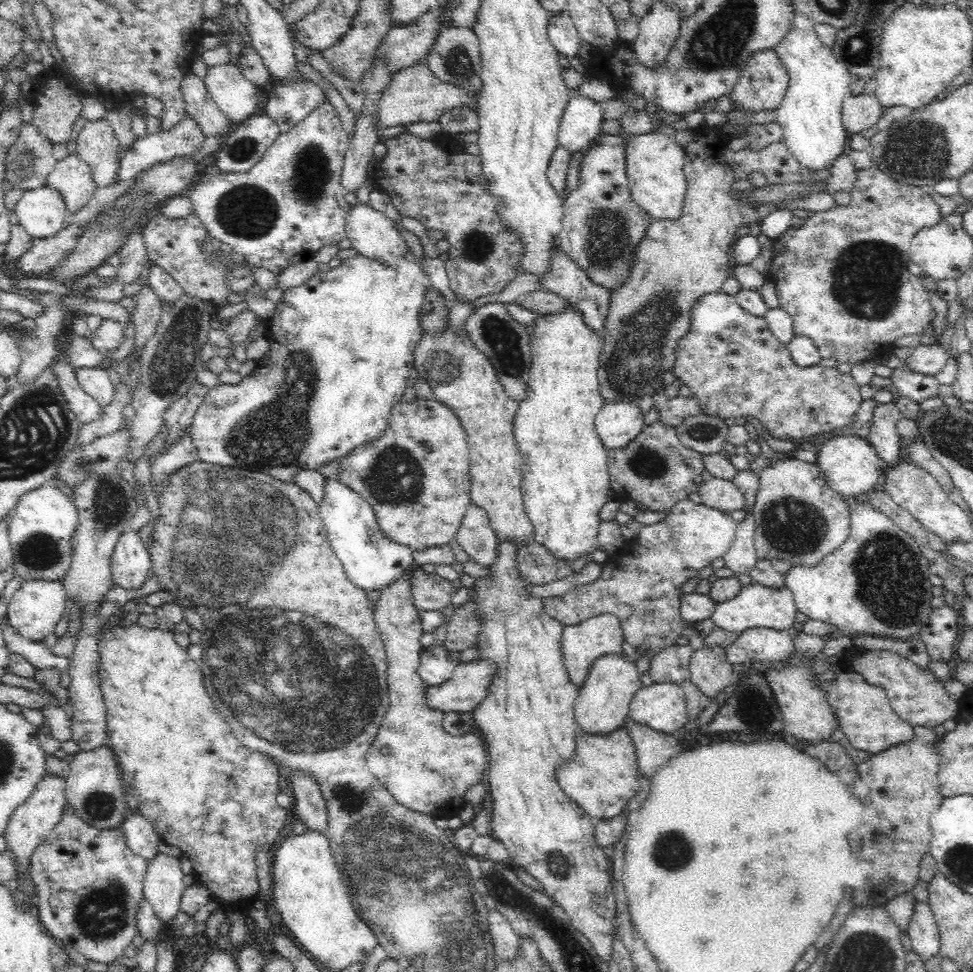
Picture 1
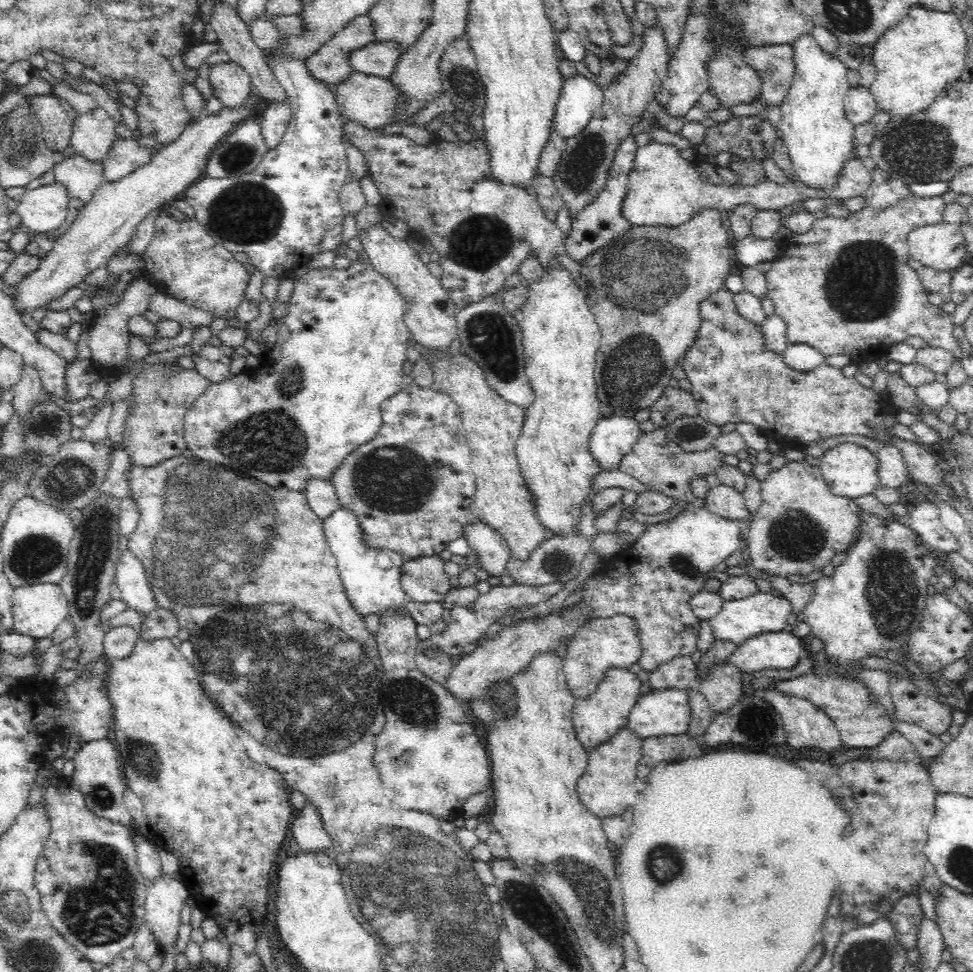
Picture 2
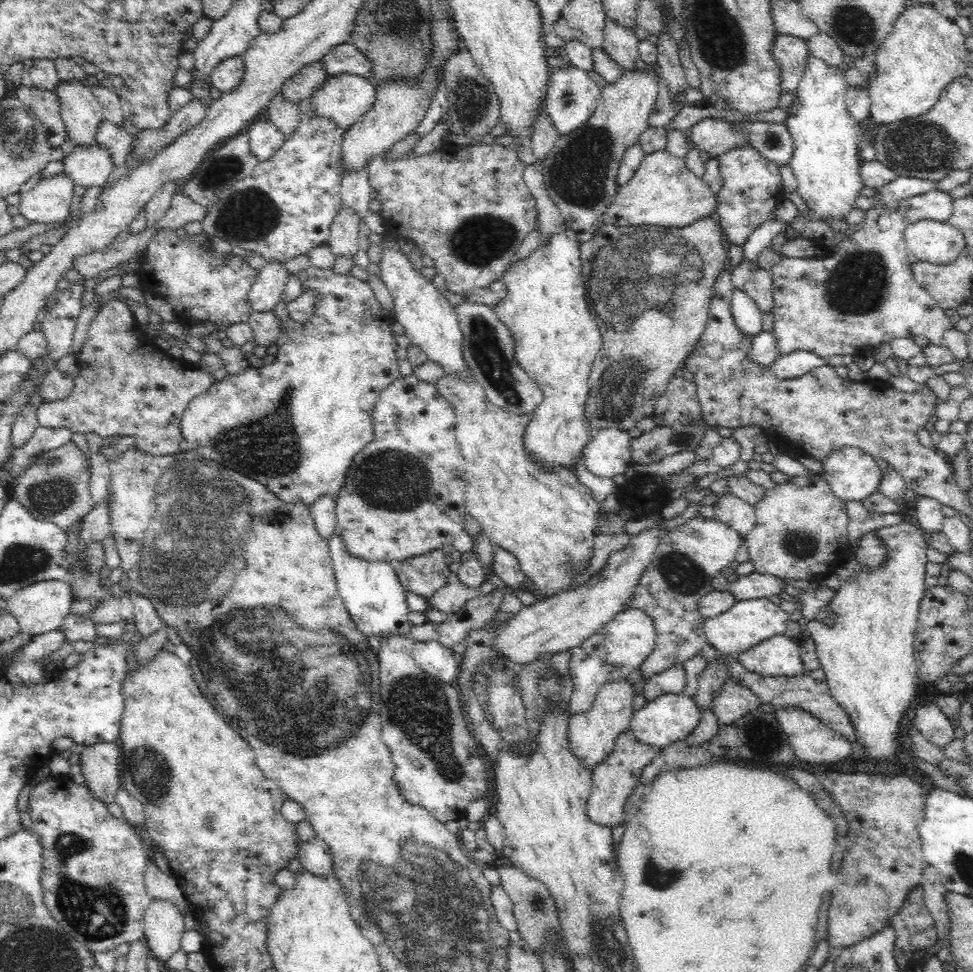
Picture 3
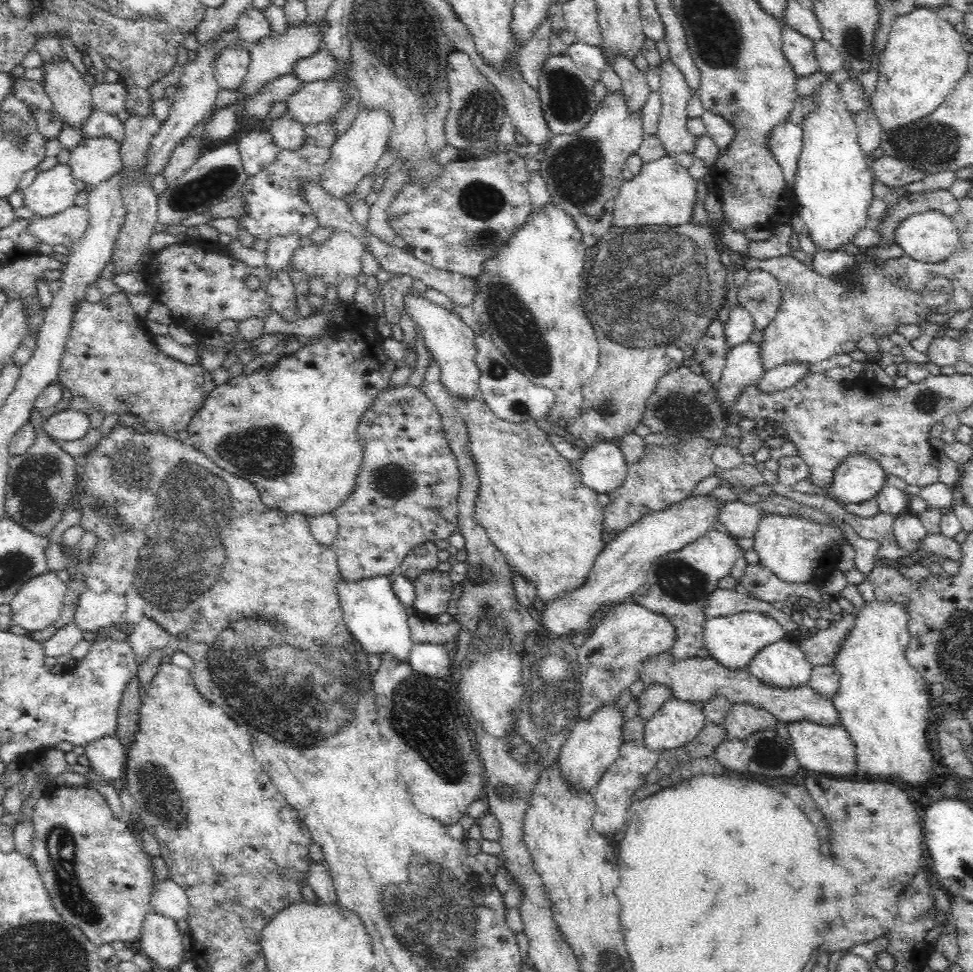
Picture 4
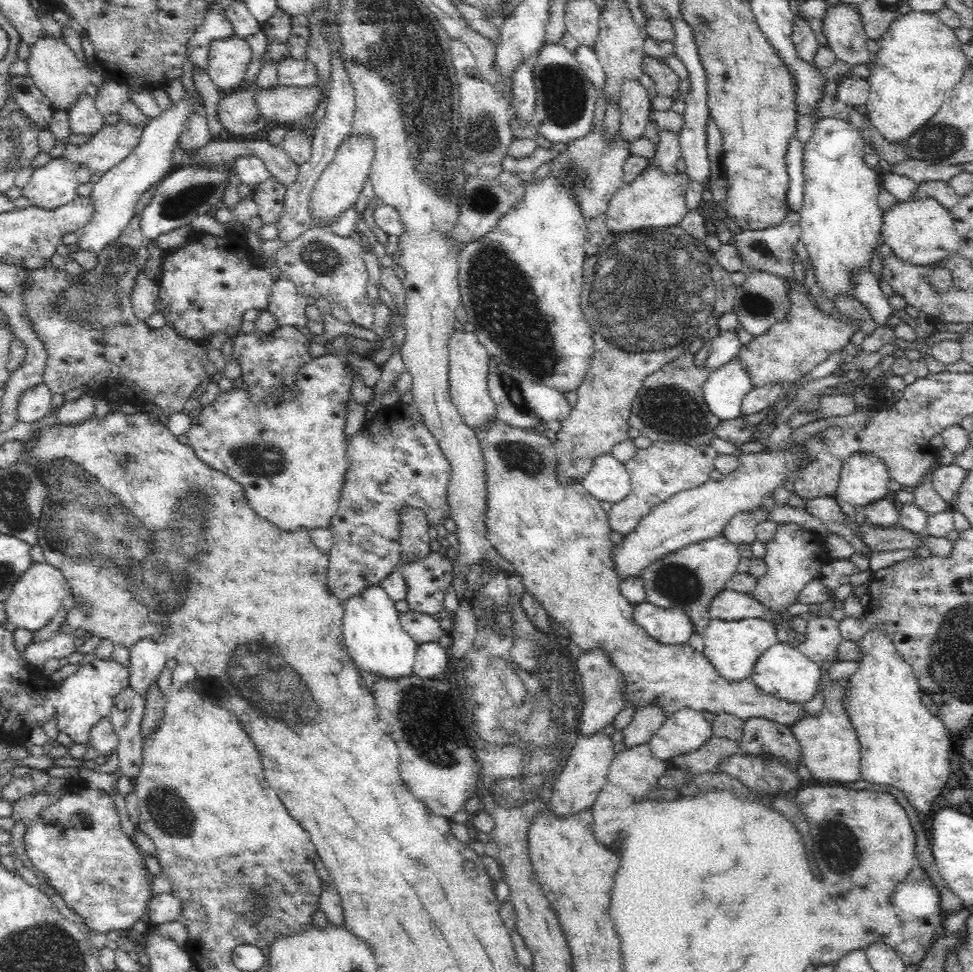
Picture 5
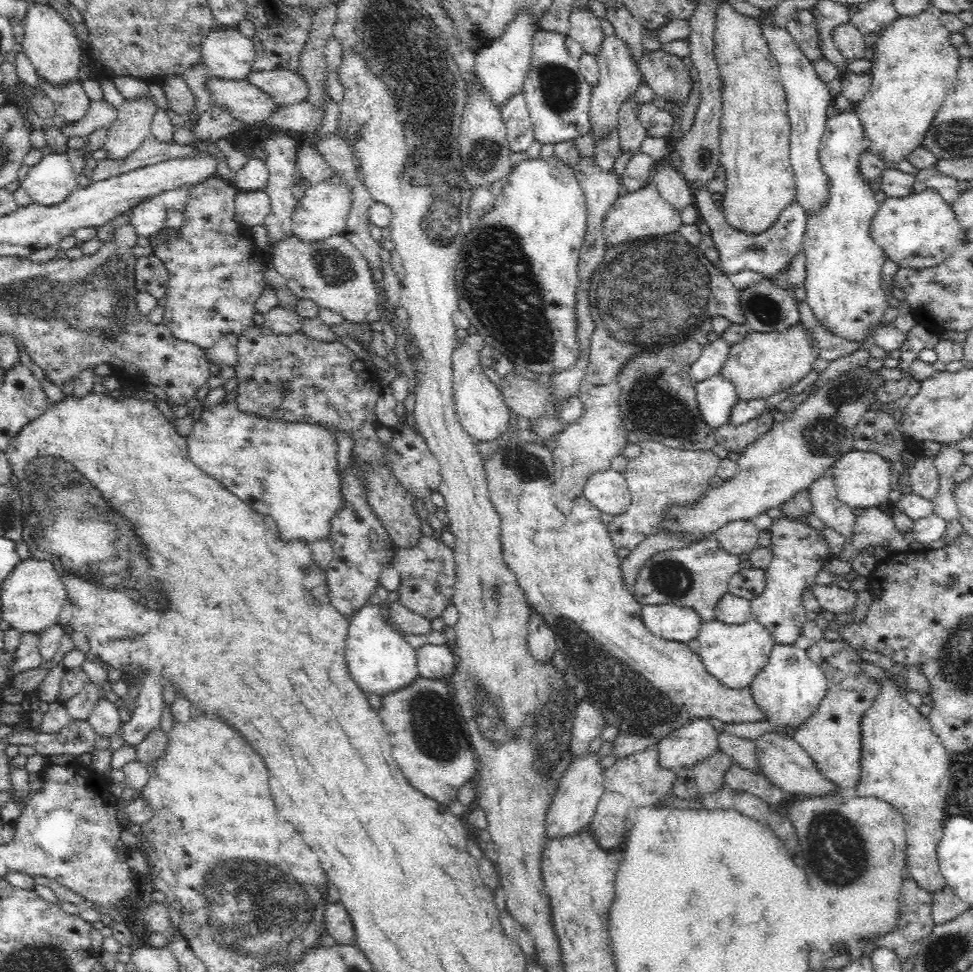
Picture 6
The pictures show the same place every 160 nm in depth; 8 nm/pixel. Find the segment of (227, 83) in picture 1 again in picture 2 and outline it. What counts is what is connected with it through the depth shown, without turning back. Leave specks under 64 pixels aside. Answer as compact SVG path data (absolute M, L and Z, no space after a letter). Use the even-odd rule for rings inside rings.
M232 60L209 67L209 81L213 96L228 108L240 106L253 89L246 69Z

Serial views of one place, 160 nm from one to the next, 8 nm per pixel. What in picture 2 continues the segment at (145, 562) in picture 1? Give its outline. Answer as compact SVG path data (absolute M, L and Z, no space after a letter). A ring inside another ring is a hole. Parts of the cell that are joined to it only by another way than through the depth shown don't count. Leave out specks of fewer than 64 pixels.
M126 549L115 565L115 581L128 608L142 616L153 613L158 606L142 563Z

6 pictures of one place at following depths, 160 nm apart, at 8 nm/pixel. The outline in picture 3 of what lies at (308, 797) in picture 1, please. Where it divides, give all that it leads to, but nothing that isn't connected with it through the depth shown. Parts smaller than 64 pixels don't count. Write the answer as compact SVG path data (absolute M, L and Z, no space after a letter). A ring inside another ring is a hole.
M318 838L307 843L300 843L299 861L306 872L313 873L315 877L326 877L333 873L332 855L330 847Z

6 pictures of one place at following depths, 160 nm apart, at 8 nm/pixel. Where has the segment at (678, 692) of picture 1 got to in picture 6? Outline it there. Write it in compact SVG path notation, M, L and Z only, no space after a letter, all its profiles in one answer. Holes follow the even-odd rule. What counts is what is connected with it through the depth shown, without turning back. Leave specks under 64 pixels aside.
M692 719L685 725L667 733L656 744L661 768L672 771L696 768L719 750L720 734L706 719Z

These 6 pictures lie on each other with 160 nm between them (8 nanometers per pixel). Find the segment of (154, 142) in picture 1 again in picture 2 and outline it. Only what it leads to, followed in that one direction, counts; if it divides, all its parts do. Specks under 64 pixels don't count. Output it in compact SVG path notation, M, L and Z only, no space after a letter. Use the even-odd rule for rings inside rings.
M116 136L109 155L102 161L104 164L103 179L106 182L114 183L129 176L134 170L146 164L162 148L163 146L158 144L156 149L151 152L140 146L137 140Z

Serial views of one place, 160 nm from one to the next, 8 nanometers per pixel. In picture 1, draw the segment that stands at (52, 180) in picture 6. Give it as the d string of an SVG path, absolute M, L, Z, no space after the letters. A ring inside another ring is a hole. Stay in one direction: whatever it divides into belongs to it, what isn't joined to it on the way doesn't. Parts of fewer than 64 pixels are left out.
M47 185L26 191L14 210L19 224L30 236L38 239L63 230L67 211L62 195Z

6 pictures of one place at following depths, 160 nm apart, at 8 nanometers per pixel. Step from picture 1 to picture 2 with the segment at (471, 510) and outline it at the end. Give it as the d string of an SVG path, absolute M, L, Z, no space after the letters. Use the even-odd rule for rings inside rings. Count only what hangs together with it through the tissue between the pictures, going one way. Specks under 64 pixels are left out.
M473 519L463 529L463 536L490 576L502 576L507 573L507 564L512 557L511 548L500 533L490 528L490 525Z

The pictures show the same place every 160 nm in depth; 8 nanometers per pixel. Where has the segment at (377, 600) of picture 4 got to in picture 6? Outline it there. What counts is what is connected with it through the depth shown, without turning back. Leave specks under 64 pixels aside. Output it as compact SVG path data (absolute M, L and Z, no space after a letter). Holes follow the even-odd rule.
M369 602L349 620L345 660L353 682L368 697L384 697L388 693L407 688L418 676L417 650L400 633L396 633L382 616L381 609Z

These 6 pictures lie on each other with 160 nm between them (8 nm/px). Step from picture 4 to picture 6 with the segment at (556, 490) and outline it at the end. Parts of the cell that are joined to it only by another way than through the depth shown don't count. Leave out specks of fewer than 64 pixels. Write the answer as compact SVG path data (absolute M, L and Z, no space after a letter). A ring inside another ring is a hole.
M510 442L512 452L510 450L502 450L496 452L494 456L490 456L490 460L484 461L485 474L487 477L487 489L489 490L489 501L492 501L493 507L496 509L501 522L500 539L502 543L503 559L506 561L508 568L514 572L517 583L524 591L526 604L529 605L530 614L536 613L543 618L546 625L555 635L555 644L557 651L566 657L566 662L574 668L576 676L586 684L586 696L594 696L593 704L601 710L605 719L606 726L615 726L619 733L630 733L632 735L642 735L648 739L654 739L653 744L658 744L667 733L674 729L685 725L687 721L692 719L717 718L726 724L740 724L744 722L758 722L764 719L764 713L757 708L756 702L753 700L749 689L732 689L723 686L718 679L710 675L703 666L699 654L694 654L688 648L686 643L678 643L675 641L663 640L653 636L646 625L642 621L642 607L625 585L621 573L621 558L616 555L616 547L607 531L607 526L600 519L601 512L590 504L586 497L577 497L572 502L570 510L562 513L553 501L553 492L551 491L554 480L554 465L551 449L528 442Z

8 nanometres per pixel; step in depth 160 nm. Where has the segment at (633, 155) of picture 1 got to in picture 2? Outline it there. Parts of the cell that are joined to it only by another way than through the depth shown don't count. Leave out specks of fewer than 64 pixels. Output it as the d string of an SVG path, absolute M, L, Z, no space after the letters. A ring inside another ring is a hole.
M648 144L638 148L634 167L629 176L629 186L626 197L621 207L622 217L633 227L663 225L676 228L686 224L702 209L717 209L720 214L732 211L739 205L752 205L756 210L778 210L792 205L796 200L814 198L822 199L850 199L862 196L871 186L871 169L875 166L870 161L861 161L858 158L851 159L844 172L840 176L840 182L836 184L834 192L819 192L804 185L797 188L789 183L786 186L778 186L768 181L750 188L739 186L709 184L698 172L694 164L686 161L686 155L681 150L670 144Z

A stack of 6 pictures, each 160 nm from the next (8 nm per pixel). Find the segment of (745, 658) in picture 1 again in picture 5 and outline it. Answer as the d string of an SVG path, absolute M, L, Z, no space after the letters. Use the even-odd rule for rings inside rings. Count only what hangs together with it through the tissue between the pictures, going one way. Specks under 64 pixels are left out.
M779 643L768 648L758 658L750 677L757 688L778 700L788 701L790 704L803 704L810 702L820 692L821 676L820 668L803 656L792 644Z

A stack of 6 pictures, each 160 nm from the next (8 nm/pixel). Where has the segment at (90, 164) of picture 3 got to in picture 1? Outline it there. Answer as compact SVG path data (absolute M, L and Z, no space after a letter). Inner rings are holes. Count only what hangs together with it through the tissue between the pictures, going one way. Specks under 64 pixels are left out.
M70 155L57 162L48 176L46 185L62 195L66 209L71 213L86 206L98 190L98 185L92 179L90 167L77 156Z

